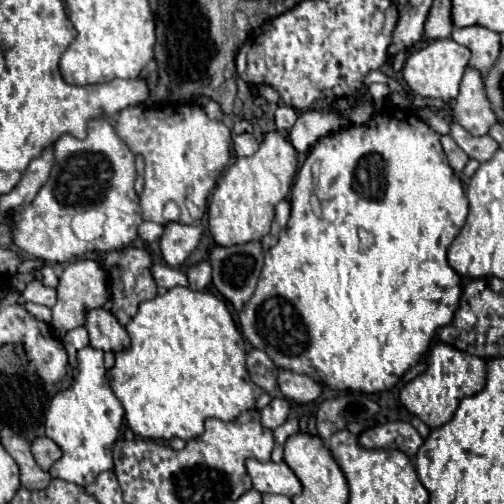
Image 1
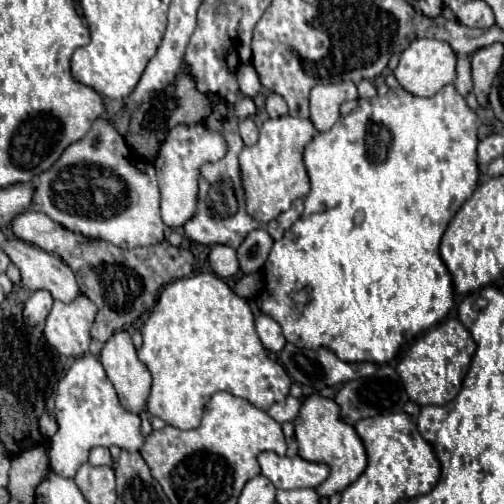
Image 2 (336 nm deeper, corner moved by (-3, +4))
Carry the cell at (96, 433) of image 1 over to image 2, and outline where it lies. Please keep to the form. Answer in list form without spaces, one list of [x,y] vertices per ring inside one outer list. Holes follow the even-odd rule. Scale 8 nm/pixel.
[[[92,354],[76,358],[66,376],[58,384],[56,394],[56,420],[58,432],[50,438],[50,468],[58,476],[72,478],[80,464],[88,460],[88,452],[94,446],[118,446],[120,450],[136,452],[144,444],[140,434],[140,416],[126,412],[116,396],[112,382],[108,380],[102,364]]]

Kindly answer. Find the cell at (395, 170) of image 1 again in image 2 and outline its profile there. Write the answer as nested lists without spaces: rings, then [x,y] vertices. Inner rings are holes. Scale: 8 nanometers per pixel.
[[[446,84],[440,92],[430,98],[418,98],[406,92],[404,88],[390,88],[384,96],[360,98],[356,110],[348,116],[342,116],[328,132],[318,132],[304,150],[304,164],[310,176],[310,194],[304,200],[302,216],[292,224],[290,230],[284,232],[284,238],[274,242],[274,248],[264,264],[264,280],[266,286],[260,292],[256,304],[260,312],[270,314],[284,330],[288,342],[300,348],[328,348],[344,362],[374,362],[386,364],[392,362],[420,332],[438,324],[446,318],[450,308],[454,306],[454,288],[448,268],[444,266],[438,246],[440,238],[452,220],[452,216],[460,210],[460,206],[472,196],[478,184],[478,162],[476,162],[476,146],[478,146],[478,128],[482,120],[474,110],[468,108],[464,96],[460,96],[454,84]]]

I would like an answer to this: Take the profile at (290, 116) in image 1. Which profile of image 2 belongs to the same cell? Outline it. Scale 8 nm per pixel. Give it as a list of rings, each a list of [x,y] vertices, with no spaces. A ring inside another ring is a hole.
[[[268,94],[266,112],[270,114],[270,118],[280,118],[280,116],[288,114],[288,106],[280,94]]]

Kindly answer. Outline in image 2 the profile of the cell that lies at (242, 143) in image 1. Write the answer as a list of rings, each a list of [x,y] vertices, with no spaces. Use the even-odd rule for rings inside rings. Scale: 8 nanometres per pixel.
[[[242,118],[240,120],[240,136],[242,136],[242,140],[244,140],[246,146],[256,144],[256,140],[258,140],[258,128],[252,122],[252,118]]]

